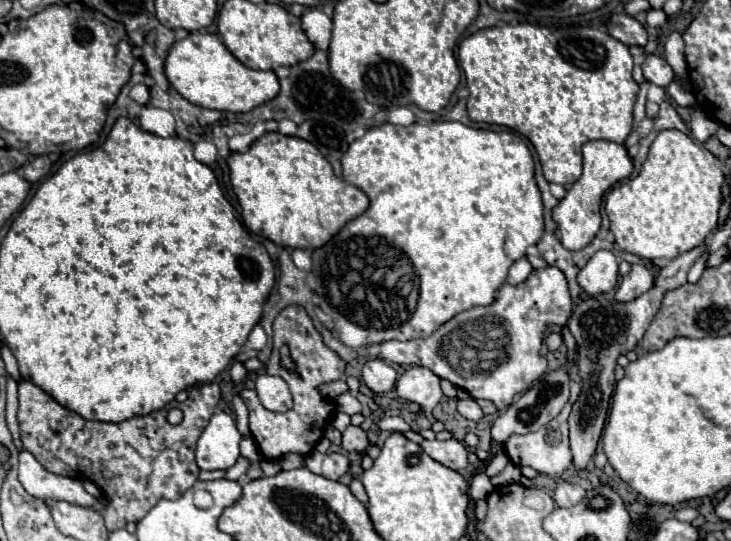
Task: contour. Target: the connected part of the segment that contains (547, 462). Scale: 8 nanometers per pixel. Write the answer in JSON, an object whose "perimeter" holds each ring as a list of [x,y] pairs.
{"perimeter":[[[572,381],[572,393],[570,393],[570,401],[568,405],[560,411],[558,417],[552,419],[552,423],[548,423],[546,427],[540,427],[534,433],[526,433],[526,435],[512,435],[504,449],[506,455],[512,459],[514,465],[528,465],[532,469],[536,469],[538,473],[550,475],[550,477],[558,477],[562,475],[566,469],[570,469],[572,463],[572,455],[570,455],[570,445],[568,445],[568,415],[572,409],[572,403],[576,401],[576,397],[580,395],[580,385]]]}

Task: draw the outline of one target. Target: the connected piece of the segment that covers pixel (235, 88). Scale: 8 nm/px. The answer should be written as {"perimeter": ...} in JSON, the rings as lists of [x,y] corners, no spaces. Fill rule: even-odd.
{"perimeter":[[[192,31],[182,41],[176,41],[166,59],[164,59],[164,73],[170,85],[192,105],[204,109],[220,109],[220,111],[234,111],[244,113],[252,111],[254,107],[274,99],[278,95],[278,77],[274,71],[256,71],[244,67],[220,41],[218,35]]]}

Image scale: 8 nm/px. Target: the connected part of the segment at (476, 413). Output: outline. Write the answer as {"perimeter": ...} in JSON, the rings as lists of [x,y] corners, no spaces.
{"perimeter":[[[458,401],[458,413],[466,419],[472,419],[472,421],[478,421],[482,419],[482,409],[474,403],[474,401]]]}

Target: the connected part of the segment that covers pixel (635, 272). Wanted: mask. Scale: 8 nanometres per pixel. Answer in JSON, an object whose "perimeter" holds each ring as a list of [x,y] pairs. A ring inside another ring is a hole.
{"perimeter":[[[632,265],[632,271],[622,279],[622,283],[614,295],[614,301],[628,303],[628,301],[640,297],[642,293],[646,293],[652,285],[654,285],[652,273],[644,265]]]}

